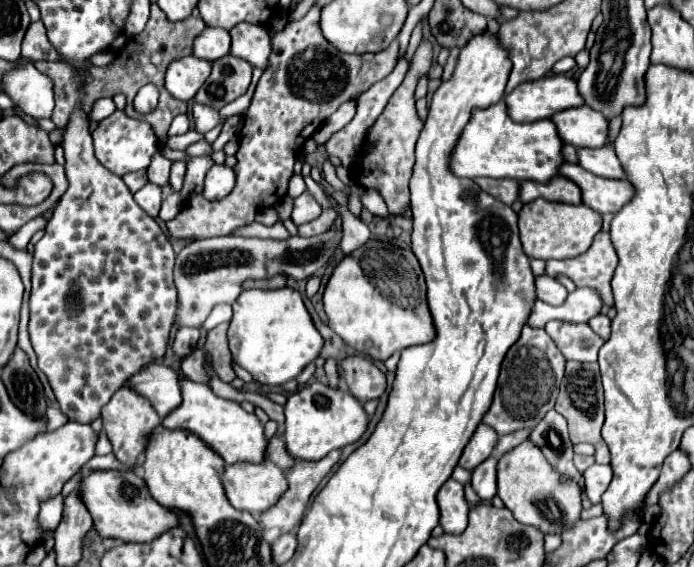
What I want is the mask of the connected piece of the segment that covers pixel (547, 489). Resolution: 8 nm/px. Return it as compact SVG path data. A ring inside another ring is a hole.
M528 441L520 443L518 447L514 447L512 451L508 451L506 455L500 457L500 461L498 461L498 495L504 501L506 509L512 511L516 521L520 521L524 525L532 525L538 531L542 531L544 535L548 535L548 533L562 535L562 531L572 529L578 523L580 511L582 511L582 487L576 481L562 481L562 475L546 461L542 451L534 443L528 443Z

